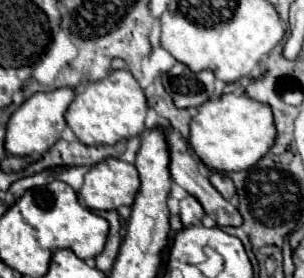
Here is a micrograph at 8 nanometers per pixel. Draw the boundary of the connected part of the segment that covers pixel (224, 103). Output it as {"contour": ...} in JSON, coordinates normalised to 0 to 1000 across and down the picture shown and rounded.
{"contour":[[[727,338],[655,381],[648,417],[628,432],[628,532],[701,612],[786,619],[813,612],[905,518],[911,460],[885,374],[845,367],[806,338]]]}

